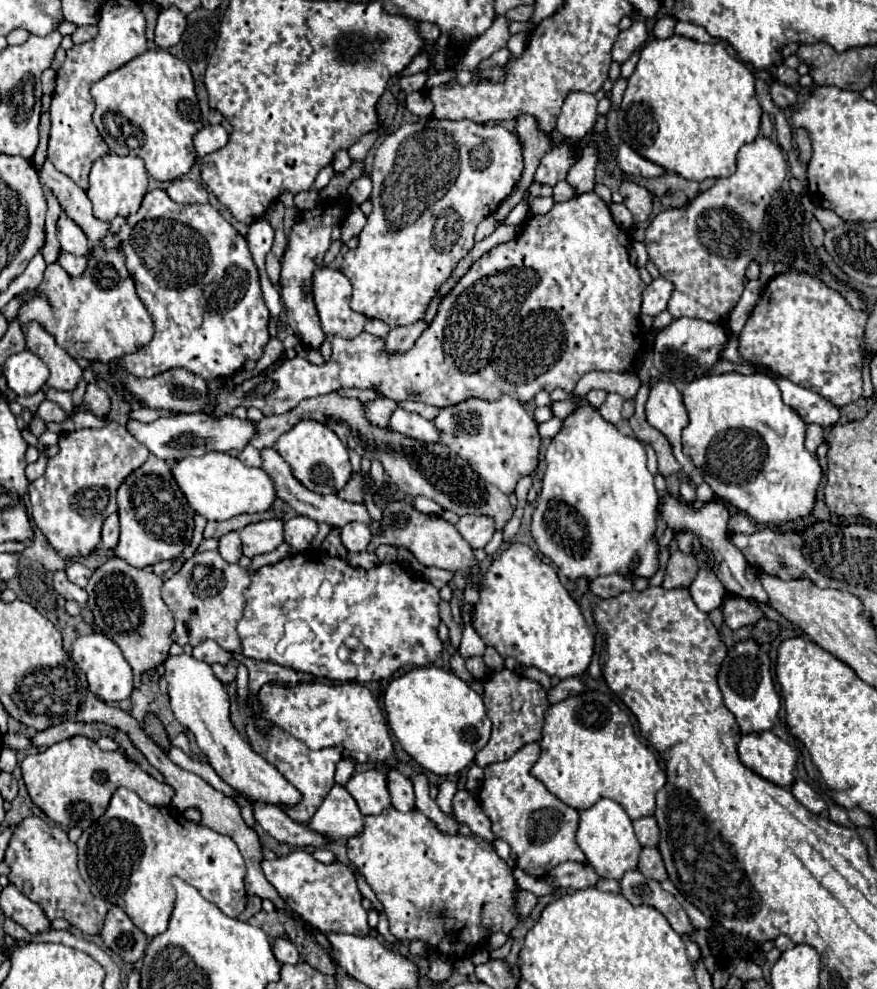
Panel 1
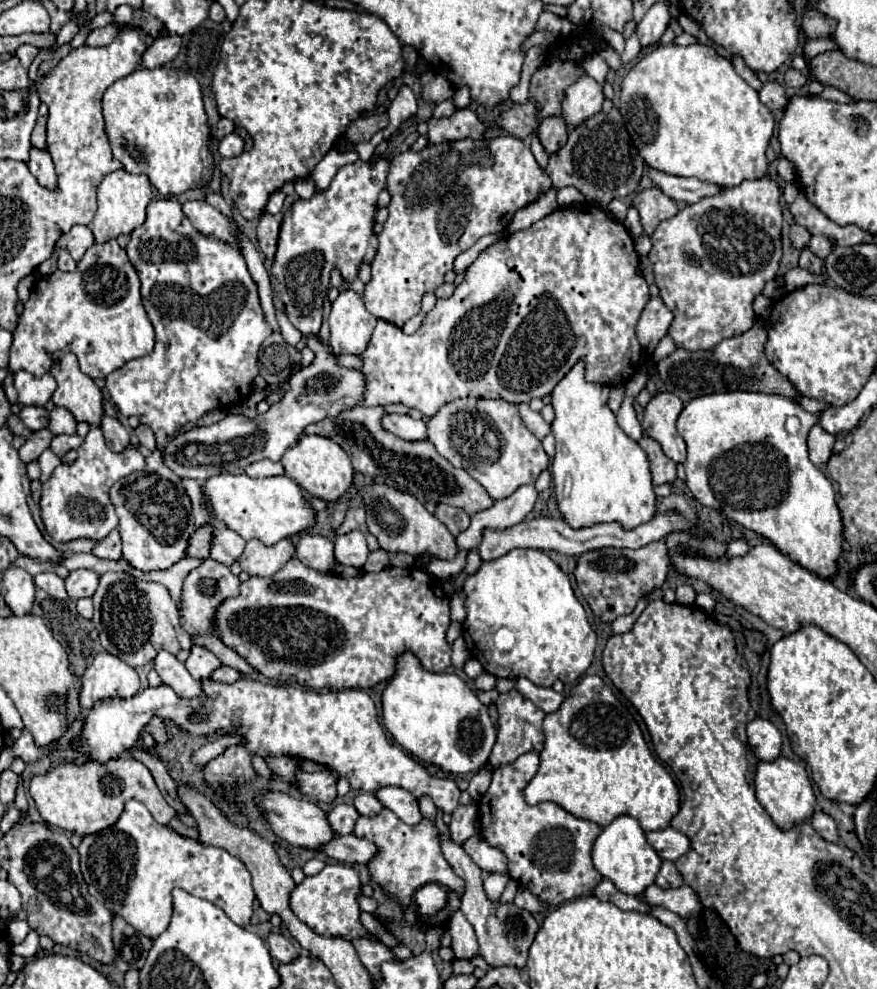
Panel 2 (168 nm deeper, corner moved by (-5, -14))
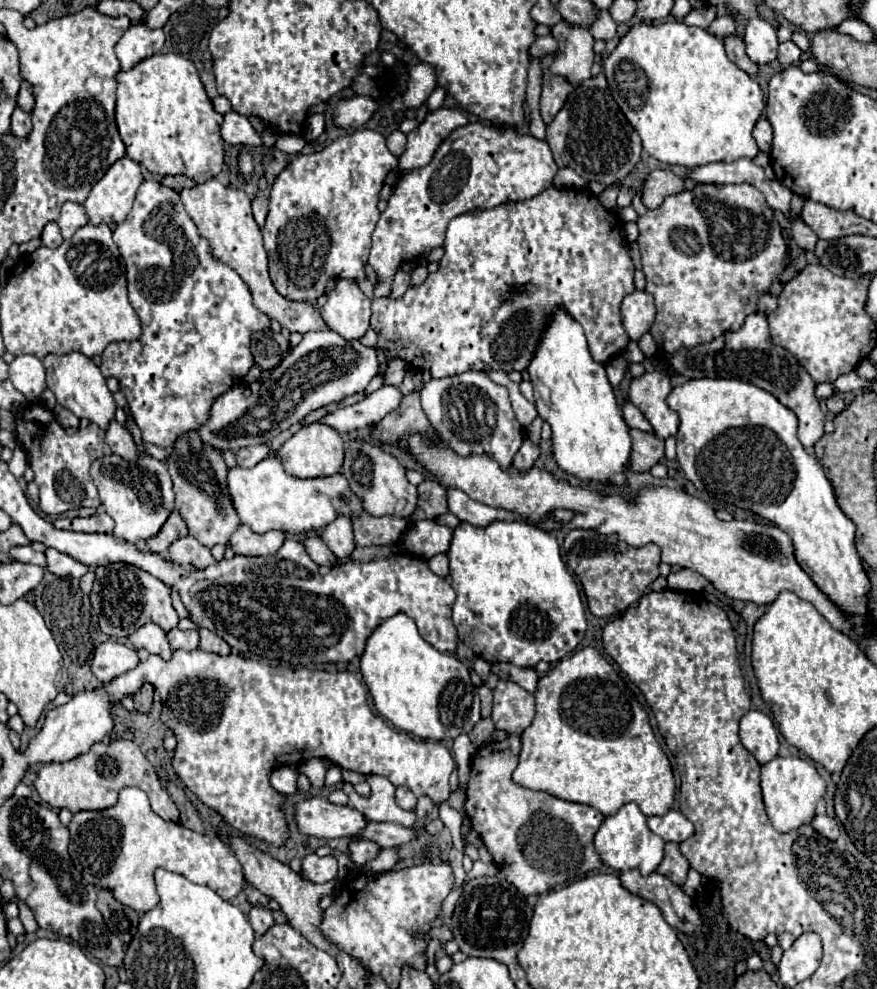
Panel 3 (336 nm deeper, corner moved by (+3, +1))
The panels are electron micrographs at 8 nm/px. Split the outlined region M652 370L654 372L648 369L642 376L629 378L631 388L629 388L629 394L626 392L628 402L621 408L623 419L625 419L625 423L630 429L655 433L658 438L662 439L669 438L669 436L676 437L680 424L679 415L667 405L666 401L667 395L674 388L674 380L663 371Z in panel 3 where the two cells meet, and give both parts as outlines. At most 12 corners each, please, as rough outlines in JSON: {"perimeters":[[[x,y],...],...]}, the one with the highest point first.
{"perimeters":[[[657,369],[629,378],[628,401],[658,438],[676,437],[680,420],[667,405],[673,378]],[[631,401],[621,409],[627,427],[654,433],[643,412]]]}

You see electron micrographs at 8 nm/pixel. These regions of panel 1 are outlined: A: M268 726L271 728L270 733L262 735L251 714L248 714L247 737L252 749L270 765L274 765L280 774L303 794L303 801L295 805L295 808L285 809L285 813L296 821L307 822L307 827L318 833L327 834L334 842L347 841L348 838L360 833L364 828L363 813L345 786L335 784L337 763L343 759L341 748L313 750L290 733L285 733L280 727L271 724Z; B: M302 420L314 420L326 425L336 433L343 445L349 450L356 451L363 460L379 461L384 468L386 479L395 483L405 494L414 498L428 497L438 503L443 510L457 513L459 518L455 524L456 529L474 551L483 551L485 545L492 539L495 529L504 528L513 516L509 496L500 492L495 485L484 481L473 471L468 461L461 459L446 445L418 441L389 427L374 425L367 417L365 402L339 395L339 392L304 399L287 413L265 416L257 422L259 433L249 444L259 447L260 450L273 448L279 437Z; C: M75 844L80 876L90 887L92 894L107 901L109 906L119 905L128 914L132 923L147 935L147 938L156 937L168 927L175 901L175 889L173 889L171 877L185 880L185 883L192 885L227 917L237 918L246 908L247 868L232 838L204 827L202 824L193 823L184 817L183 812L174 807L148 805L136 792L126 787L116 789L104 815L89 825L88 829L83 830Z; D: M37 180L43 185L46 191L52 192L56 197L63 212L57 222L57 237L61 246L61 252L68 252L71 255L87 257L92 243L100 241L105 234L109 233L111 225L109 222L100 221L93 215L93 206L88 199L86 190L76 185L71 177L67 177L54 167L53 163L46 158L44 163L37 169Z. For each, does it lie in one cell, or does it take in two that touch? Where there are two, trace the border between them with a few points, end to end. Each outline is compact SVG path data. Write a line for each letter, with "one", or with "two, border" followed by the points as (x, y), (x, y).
A: two, border (335, 784), (325, 795), (308, 822)
B: two, border (459, 516), (461, 514), (486, 513), (494, 519), (494, 526), (496, 528)
C: one
D: two, border (63, 212), (83, 230), (90, 244)

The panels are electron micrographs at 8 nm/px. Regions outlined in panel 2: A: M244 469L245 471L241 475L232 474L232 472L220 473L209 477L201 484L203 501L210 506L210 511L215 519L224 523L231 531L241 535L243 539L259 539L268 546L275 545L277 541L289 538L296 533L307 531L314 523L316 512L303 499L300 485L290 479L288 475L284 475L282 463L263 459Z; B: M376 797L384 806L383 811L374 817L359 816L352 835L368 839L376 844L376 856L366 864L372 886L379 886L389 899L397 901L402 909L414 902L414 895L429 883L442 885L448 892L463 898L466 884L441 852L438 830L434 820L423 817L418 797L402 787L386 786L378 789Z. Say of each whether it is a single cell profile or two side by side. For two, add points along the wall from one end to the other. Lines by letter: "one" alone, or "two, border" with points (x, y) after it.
A: two, border (244, 473), (254, 477), (283, 474)
B: two, border (384, 808), (392, 810), (407, 824), (415, 824), (423, 818)

